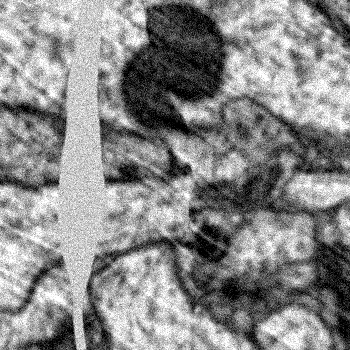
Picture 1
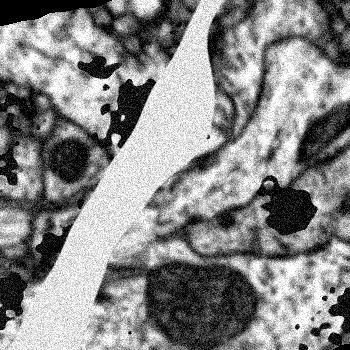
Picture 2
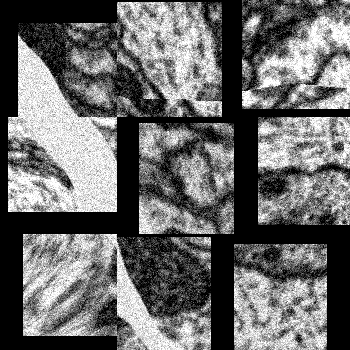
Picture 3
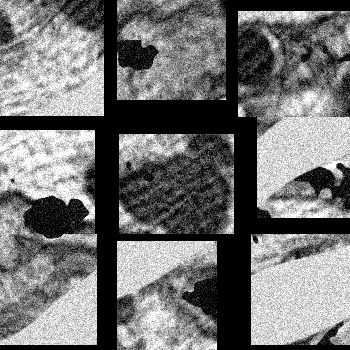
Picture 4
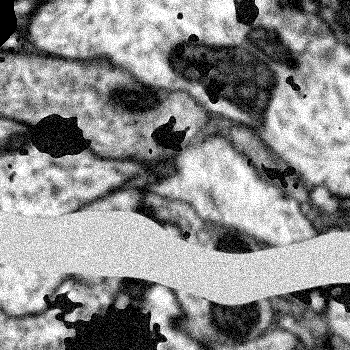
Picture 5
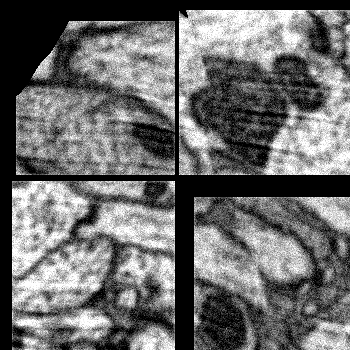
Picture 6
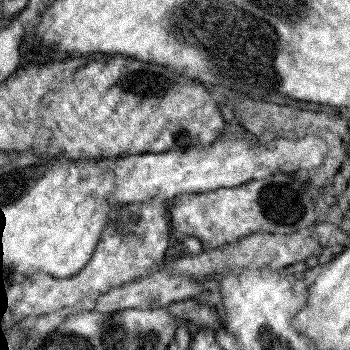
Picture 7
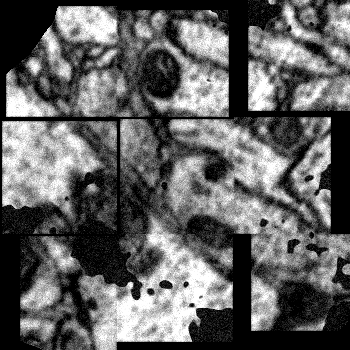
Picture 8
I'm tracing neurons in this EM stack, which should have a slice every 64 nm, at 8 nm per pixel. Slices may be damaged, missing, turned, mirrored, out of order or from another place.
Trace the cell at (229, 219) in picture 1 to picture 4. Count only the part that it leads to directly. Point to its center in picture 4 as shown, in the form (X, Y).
(245, 59)

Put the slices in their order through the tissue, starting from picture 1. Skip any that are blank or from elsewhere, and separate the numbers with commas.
1, 2, 3, 4, 5, 6, 7, 8

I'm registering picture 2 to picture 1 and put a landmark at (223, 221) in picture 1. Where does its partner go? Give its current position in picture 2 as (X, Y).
(61, 189)

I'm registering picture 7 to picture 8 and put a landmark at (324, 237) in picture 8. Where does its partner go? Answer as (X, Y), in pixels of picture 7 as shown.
(58, 118)

